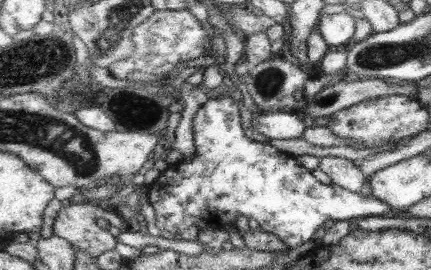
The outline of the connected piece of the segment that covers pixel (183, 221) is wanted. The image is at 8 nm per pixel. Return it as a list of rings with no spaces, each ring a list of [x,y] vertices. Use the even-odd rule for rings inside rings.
[[[229,96],[209,99],[196,112],[192,124],[196,143],[194,157],[187,162],[171,162],[148,186],[148,197],[156,211],[156,227],[164,235],[173,237],[191,226],[197,227],[199,232],[235,227],[233,221],[243,215],[257,221],[259,230],[276,234],[289,248],[295,248],[313,241],[315,232],[327,220],[337,222],[402,214],[375,194],[363,197],[360,192],[338,184],[319,182],[295,157],[245,130],[241,124],[241,106]]]

